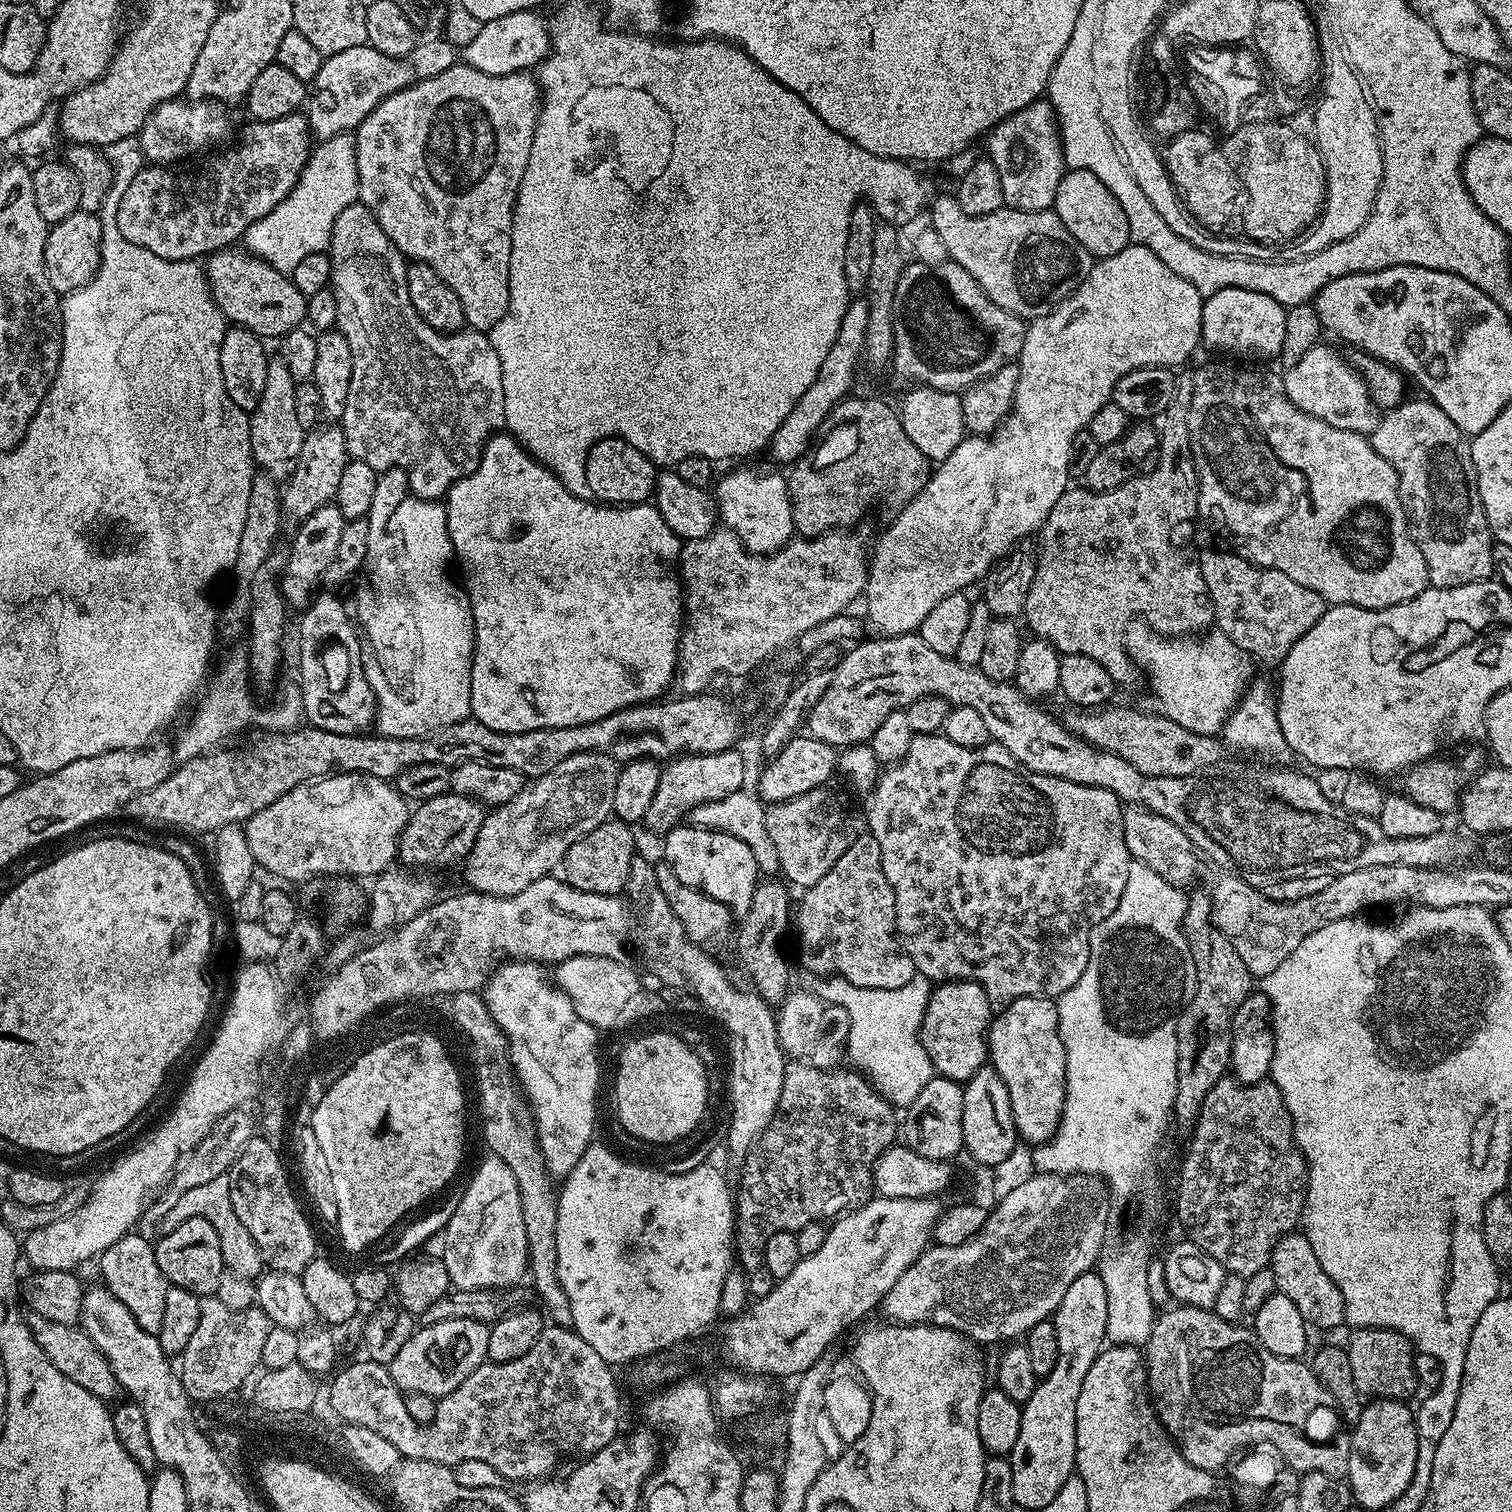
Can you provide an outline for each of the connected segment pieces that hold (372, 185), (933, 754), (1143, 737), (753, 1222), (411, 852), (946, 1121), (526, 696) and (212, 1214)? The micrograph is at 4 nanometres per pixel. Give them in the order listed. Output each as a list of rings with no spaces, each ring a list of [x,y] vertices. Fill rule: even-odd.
[[[458,62],[454,66],[442,70],[442,74],[434,74],[434,78],[426,78],[422,82],[411,84],[406,90],[398,90],[398,94],[390,94],[390,98],[386,98],[380,103],[354,130],[354,135],[356,137],[356,161],[358,162],[358,190],[360,191],[359,203],[366,205],[370,211],[376,213],[382,230],[386,230],[386,234],[396,244],[397,250],[399,250],[404,257],[409,261],[430,266],[438,273],[438,278],[442,278],[442,282],[446,282],[450,286],[450,290],[454,290],[454,294],[458,294],[458,302],[462,302],[462,314],[464,315],[465,325],[467,325],[469,329],[485,334],[491,332],[494,326],[498,326],[498,322],[502,322],[502,318],[510,306],[510,290],[508,289],[508,283],[510,282],[510,246],[512,245],[512,219],[514,218],[514,206],[516,205],[516,191],[522,186],[522,174],[526,170],[526,162],[530,162],[530,146],[534,142],[534,130],[536,129],[536,119],[540,117],[541,103],[542,93],[535,75],[529,74],[528,72],[515,72],[514,74],[506,74],[505,76],[482,74],[482,70],[474,70],[468,64]]]
[[[933,734],[930,736],[913,735],[910,742],[910,750],[897,764],[885,767],[879,773],[876,784],[872,786],[868,800],[868,828],[867,831],[874,838],[878,838],[880,849],[882,850],[882,874],[886,874],[886,882],[890,882],[890,890],[894,890],[894,906],[896,907],[896,934],[900,942],[901,949],[908,955],[910,962],[914,962],[917,973],[928,979],[929,982],[943,982],[945,980],[972,980],[990,998],[994,1006],[1003,1006],[1012,1004],[1018,998],[1027,996],[1046,996],[1049,998],[1059,998],[1063,992],[1070,990],[1074,982],[1082,976],[1082,970],[1086,970],[1086,962],[1090,958],[1090,946],[1088,945],[1088,936],[1093,928],[1100,925],[1103,920],[1110,918],[1114,910],[1118,910],[1118,902],[1122,898],[1122,890],[1126,890],[1126,878],[1130,878],[1130,866],[1133,858],[1126,850],[1126,834],[1122,834],[1122,818],[1124,817],[1124,808],[1122,801],[1110,790],[1102,790],[1098,786],[1082,786],[1078,782],[1070,782],[1062,778],[1054,778],[1046,774],[1038,774],[1026,766],[1022,766],[1012,757],[1010,750],[1006,750],[1002,745],[995,742],[983,744],[981,748],[967,748],[958,746],[958,742],[950,742],[942,734]]]
[[[1104,706],[1099,710],[1080,710],[1066,720],[1067,727],[1088,744],[1118,754],[1147,776],[1189,776],[1213,767],[1220,756],[1222,744],[1216,736],[1194,734],[1176,720],[1166,715],[1139,712],[1136,708],[1112,708]]]
[[[792,1062],[785,1067],[782,1094],[776,1113],[772,1116],[772,1123],[757,1140],[756,1147],[743,1157],[740,1192],[738,1188],[734,1196],[734,1256],[745,1273],[753,1272],[763,1265],[766,1242],[770,1242],[773,1234],[800,1229],[813,1219],[812,1207],[816,1200],[811,1192],[824,1192],[823,1219],[828,1222],[857,1207],[862,1198],[873,1191],[872,1167],[876,1165],[876,1159],[897,1143],[897,1113],[863,1075],[854,1070],[832,1073],[824,1071],[828,1070],[811,1062]],[[848,1164],[853,1164],[853,1168],[848,1169]]]
[[[451,791],[438,798],[421,800],[411,809],[406,826],[400,835],[398,860],[408,870],[428,870],[424,868],[448,868],[451,864],[459,865],[468,859],[468,851],[474,846],[478,834],[482,830],[482,822],[486,815],[485,805],[472,796],[463,796]]]
[[[933,1075],[926,1086],[922,1086],[922,1094],[914,1098],[914,1102],[906,1109],[902,1120],[902,1140],[922,1158],[951,1161],[952,1156],[961,1155],[964,1147],[962,1138],[962,1098],[964,1084],[945,1076]]]
[[[497,434],[488,439],[488,444],[484,447],[484,453],[482,453],[480,461],[478,462],[478,470],[474,470],[474,474],[470,474],[466,478],[454,482],[454,486],[448,491],[444,509],[446,510],[446,522],[448,523],[450,538],[452,539],[452,550],[455,559],[458,561],[458,572],[459,568],[461,572],[459,572],[459,575],[462,577],[462,587],[464,591],[468,593],[470,610],[474,618],[476,645],[474,646],[474,654],[472,655],[470,702],[472,703],[471,715],[478,722],[482,722],[482,726],[490,726],[490,730],[498,730],[499,732],[529,732],[530,730],[542,730],[543,728],[582,726],[586,722],[598,722],[602,718],[606,718],[618,710],[631,708],[634,704],[646,704],[659,701],[661,697],[665,695],[664,687],[666,687],[671,680],[673,683],[674,677],[678,672],[678,653],[680,650],[680,633],[682,631],[681,624],[685,611],[681,585],[678,583],[675,575],[672,575],[673,577],[668,576],[668,571],[670,571],[671,568],[673,571],[674,561],[678,556],[678,537],[672,533],[670,526],[666,526],[666,522],[657,508],[648,502],[633,504],[631,506],[605,506],[603,503],[593,502],[591,499],[570,494],[570,490],[566,490],[566,486],[562,486],[562,482],[558,482],[556,475],[544,464],[539,464],[539,462],[516,441],[515,436],[511,434]]]
[[[219,1176],[210,1182],[205,1182],[202,1186],[193,1186],[190,1190],[186,1190],[186,1194],[182,1194],[182,1198],[178,1198],[178,1202],[174,1202],[174,1206],[170,1206],[170,1210],[166,1210],[166,1214],[160,1219],[159,1231],[166,1233],[174,1230],[174,1226],[190,1218],[206,1218],[206,1222],[210,1222],[210,1226],[218,1230],[222,1258],[227,1271],[251,1282],[265,1271],[264,1259],[258,1250],[258,1242],[250,1238],[250,1230],[246,1230],[238,1214],[234,1214],[234,1206],[230,1202],[230,1178],[228,1176]]]

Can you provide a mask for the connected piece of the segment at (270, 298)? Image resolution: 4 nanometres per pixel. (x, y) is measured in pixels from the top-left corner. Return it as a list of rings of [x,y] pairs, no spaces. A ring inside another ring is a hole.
[[[229,246],[213,252],[206,260],[206,275],[216,308],[222,310],[229,325],[250,330],[261,338],[282,338],[305,323],[308,297],[300,293],[285,273],[274,270],[274,266],[247,250]]]

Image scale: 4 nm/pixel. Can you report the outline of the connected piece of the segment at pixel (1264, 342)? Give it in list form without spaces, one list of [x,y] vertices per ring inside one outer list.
[[[1227,288],[1218,290],[1214,294],[1204,297],[1202,306],[1202,330],[1200,331],[1201,341],[1209,344],[1216,352],[1229,352],[1232,356],[1249,356],[1249,361],[1264,362],[1267,356],[1279,357],[1282,350],[1282,338],[1286,334],[1286,314],[1288,309],[1283,304],[1274,302],[1270,294],[1258,294],[1258,290],[1238,290]]]

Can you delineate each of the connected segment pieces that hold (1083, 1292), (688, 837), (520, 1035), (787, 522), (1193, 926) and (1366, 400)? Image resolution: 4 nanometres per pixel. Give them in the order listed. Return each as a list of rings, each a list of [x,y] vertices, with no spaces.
[[[1095,1271],[1075,1279],[1063,1295],[1054,1323],[1058,1334],[1058,1362],[1054,1370],[1037,1383],[1034,1394],[1021,1407],[1022,1426],[1018,1426],[1018,1442],[1010,1454],[1014,1470],[1014,1502],[1016,1508],[1038,1510],[1050,1506],[1076,1467],[1076,1407],[1078,1390],[1086,1370],[1098,1358],[1106,1344],[1108,1299],[1106,1286]]]
[[[677,826],[666,833],[664,840],[663,863],[669,864],[678,874],[678,882],[697,888],[710,898],[722,902],[733,917],[743,918],[750,910],[754,890],[762,873],[754,854],[746,842],[738,842],[725,832],[716,832],[707,826]]]
[[[509,959],[497,963],[482,989],[482,995],[494,1022],[508,1040],[508,1061],[512,1065],[515,1083],[530,1105],[535,1138],[548,1173],[553,1178],[567,1178],[595,1137],[592,1135],[596,1132],[596,1091],[600,1088],[600,1064],[596,1059],[600,1056],[601,1033],[593,1024],[586,1022],[578,1010],[574,1010],[574,1002],[570,1002],[567,994],[550,979],[549,969],[534,960]]]
[[[740,468],[719,480],[720,477],[714,484],[714,499],[723,527],[758,556],[785,548],[796,532],[787,479],[764,468]]]
[[[1207,891],[1196,892],[1189,895],[1186,900],[1182,926],[1184,937],[1190,950],[1190,958],[1194,962],[1194,974],[1196,975],[1196,989],[1188,1003],[1180,1009],[1180,1016],[1176,1019],[1176,1037],[1178,1038],[1178,1062],[1176,1063],[1176,1097],[1172,1107],[1174,1124],[1184,1130],[1190,1130],[1196,1124],[1198,1114],[1202,1110],[1202,1102],[1206,1102],[1206,1094],[1214,1090],[1219,1080],[1225,1079],[1230,1065],[1230,1042],[1232,1041],[1232,1019],[1234,1010],[1246,1002],[1246,998],[1254,991],[1254,978],[1250,970],[1246,970],[1246,962],[1238,958],[1234,946],[1216,929],[1216,923],[1212,921],[1212,897]]]
[[[1327,342],[1315,344],[1306,350],[1306,355],[1299,362],[1294,362],[1294,366],[1286,369],[1282,379],[1290,402],[1294,402],[1298,410],[1330,426],[1338,426],[1338,430],[1350,430],[1371,437],[1376,423],[1380,421],[1381,413],[1372,403],[1366,382],[1360,373],[1352,367],[1346,356],[1344,360],[1343,354],[1335,352]]]

